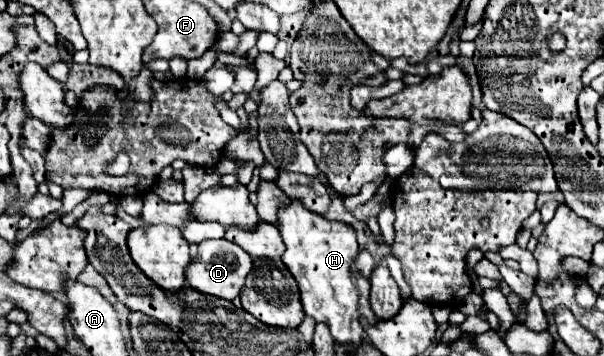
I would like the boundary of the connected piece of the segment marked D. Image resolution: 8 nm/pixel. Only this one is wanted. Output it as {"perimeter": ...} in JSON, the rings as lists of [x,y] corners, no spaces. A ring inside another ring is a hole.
{"perimeter":[[[205,240],[199,244],[197,260],[193,260],[187,266],[185,274],[187,274],[187,282],[193,290],[207,294],[207,296],[233,300],[239,296],[251,268],[253,268],[253,258],[249,258],[249,254],[245,254],[245,250],[241,250],[237,244],[233,244],[229,240]]]}

